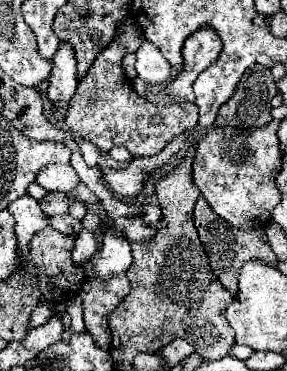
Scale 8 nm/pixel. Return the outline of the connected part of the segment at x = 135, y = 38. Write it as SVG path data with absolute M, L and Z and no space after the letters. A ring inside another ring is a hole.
M126 17L120 23L120 31L116 31L114 39L110 41L108 47L102 49L102 53L96 57L96 61L92 63L86 77L82 79L82 83L78 85L74 97L70 99L70 109L66 115L66 125L70 127L72 133L76 133L78 137L88 139L90 143L94 143L100 151L110 151L118 145L124 145L134 157L142 157L142 155L156 155L160 153L174 137L178 137L184 131L190 131L196 127L198 123L198 107L194 103L186 103L186 107L182 105L172 105L172 107L156 107L152 105L148 99L142 99L134 93L132 89L132 81L124 75L122 69L122 59L126 53L136 51L144 41L144 31L140 25L136 25L136 21L132 17Z

